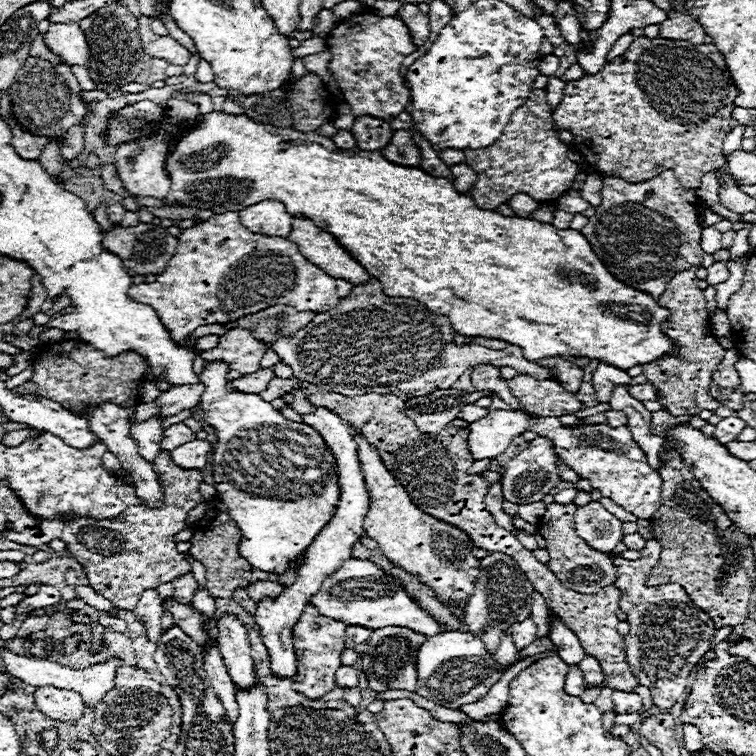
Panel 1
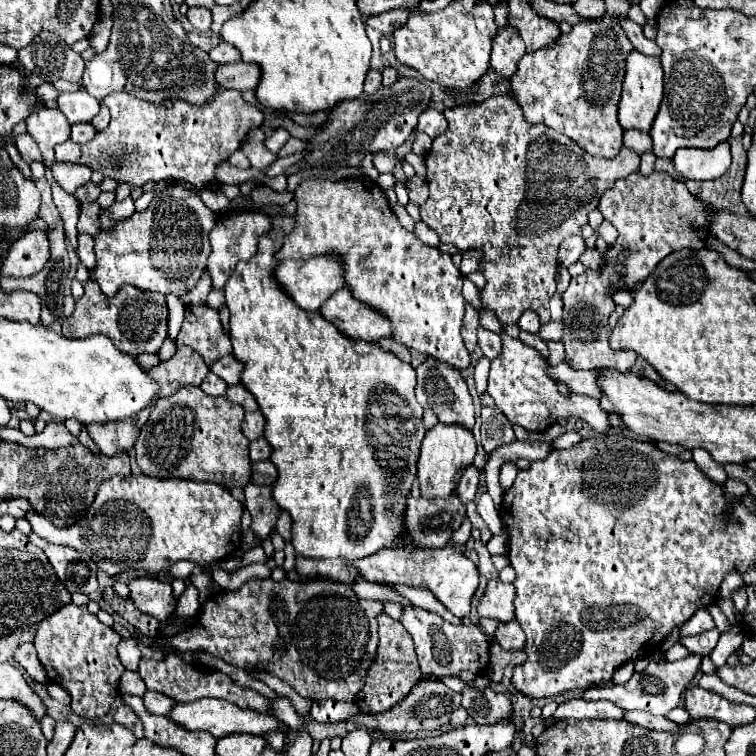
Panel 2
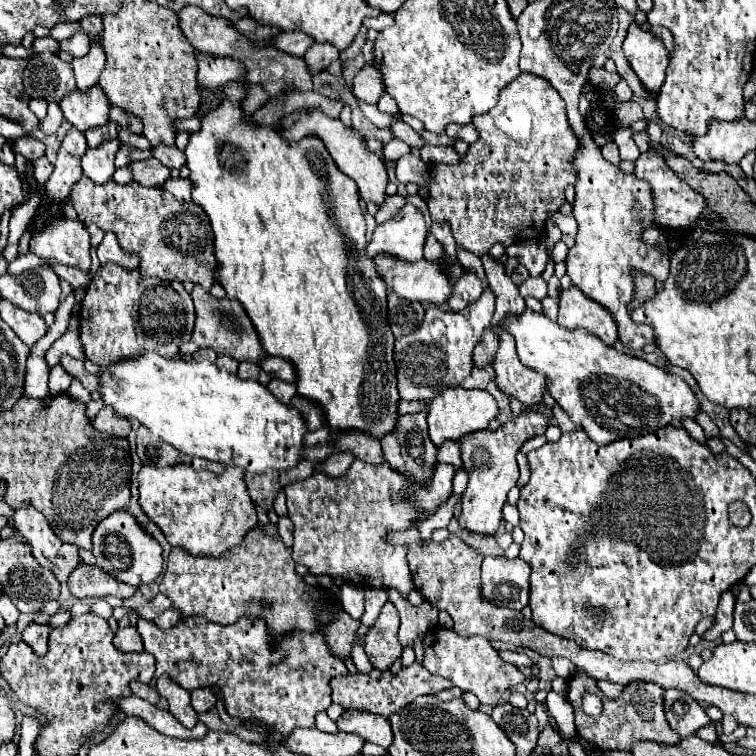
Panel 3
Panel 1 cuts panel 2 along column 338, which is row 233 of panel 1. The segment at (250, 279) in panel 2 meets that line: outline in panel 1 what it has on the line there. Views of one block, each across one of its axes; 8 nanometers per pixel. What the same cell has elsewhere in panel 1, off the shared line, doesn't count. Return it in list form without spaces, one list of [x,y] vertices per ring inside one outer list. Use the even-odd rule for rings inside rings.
[[[210,112],[210,114],[202,116],[200,128],[194,128],[190,134],[186,134],[182,138],[182,142],[176,146],[176,150],[168,158],[166,168],[168,168],[168,174],[172,178],[170,192],[164,200],[150,198],[150,206],[160,206],[162,202],[184,202],[184,204],[190,204],[190,206],[200,208],[200,210],[208,208],[216,214],[222,214],[222,212],[240,212],[246,206],[252,206],[252,204],[262,202],[262,200],[278,200],[286,206],[286,210],[292,216],[304,214],[306,218],[314,220],[316,226],[330,232],[352,254],[352,258],[356,258],[376,280],[380,280],[384,294],[396,296],[396,298],[408,296],[408,298],[420,300],[428,310],[442,314],[442,316],[448,316],[454,330],[460,336],[484,336],[484,338],[496,338],[496,340],[510,342],[514,346],[520,346],[524,352],[524,358],[528,358],[528,360],[538,360],[544,356],[574,354],[574,356],[598,358],[600,362],[612,364],[612,366],[622,368],[622,370],[628,370],[636,364],[648,364],[656,358],[662,358],[668,352],[674,352],[670,338],[666,338],[660,332],[660,324],[670,318],[670,312],[660,308],[658,302],[652,300],[650,294],[638,292],[630,286],[624,286],[616,278],[612,278],[612,274],[606,270],[606,266],[592,252],[592,248],[590,248],[590,244],[582,232],[570,230],[570,228],[558,230],[552,224],[540,224],[532,218],[508,218],[508,216],[502,216],[500,212],[494,212],[494,210],[482,210],[474,204],[474,200],[470,196],[460,194],[448,178],[436,178],[436,176],[430,176],[422,170],[418,170],[418,168],[388,162],[378,150],[366,150],[366,152],[360,148],[340,150],[340,148],[336,148],[336,144],[330,138],[320,136],[316,132],[298,132],[294,128],[276,128],[270,124],[256,124],[254,120],[250,120],[246,116]]]

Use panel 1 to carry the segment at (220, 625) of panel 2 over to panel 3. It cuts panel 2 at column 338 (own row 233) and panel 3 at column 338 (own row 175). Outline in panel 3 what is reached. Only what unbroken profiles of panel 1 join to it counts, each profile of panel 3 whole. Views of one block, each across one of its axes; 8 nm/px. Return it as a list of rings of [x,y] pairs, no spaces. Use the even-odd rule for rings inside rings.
[[[190,616],[186,620],[180,620],[172,630],[160,630],[154,622],[138,618],[136,628],[144,640],[144,650],[156,658],[156,678],[168,674],[186,690],[216,684],[222,690],[230,716],[242,720],[260,720],[268,730],[274,730],[282,736],[288,736],[288,732],[300,726],[314,728],[316,714],[326,710],[332,702],[328,680],[348,672],[342,660],[328,652],[328,646],[324,644],[324,638],[320,634],[296,632],[294,636],[284,638],[284,642],[280,642],[276,648],[270,648],[262,620],[240,618],[236,624],[220,626],[208,620],[200,620],[200,616]]]

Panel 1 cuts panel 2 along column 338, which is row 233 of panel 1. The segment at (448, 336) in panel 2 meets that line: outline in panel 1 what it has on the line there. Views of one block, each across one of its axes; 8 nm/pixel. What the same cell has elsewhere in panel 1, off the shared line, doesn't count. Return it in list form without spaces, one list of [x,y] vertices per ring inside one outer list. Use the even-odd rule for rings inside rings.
[[[238,212],[214,214],[206,222],[196,222],[192,228],[182,230],[178,236],[176,256],[170,258],[166,270],[152,284],[132,284],[128,296],[134,302],[148,304],[156,310],[158,318],[164,322],[174,342],[182,342],[188,334],[192,334],[198,326],[206,324],[228,324],[248,314],[256,314],[268,306],[286,304],[296,310],[312,310],[312,312],[328,312],[338,306],[340,298],[336,294],[336,278],[328,276],[316,264],[308,262],[298,246],[288,238],[280,236],[264,236],[246,230],[240,224]]]

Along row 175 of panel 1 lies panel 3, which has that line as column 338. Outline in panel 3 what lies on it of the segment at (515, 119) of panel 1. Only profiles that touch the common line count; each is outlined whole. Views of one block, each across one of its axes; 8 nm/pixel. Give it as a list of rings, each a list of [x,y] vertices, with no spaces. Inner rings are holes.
[[[354,460],[344,476],[332,478],[316,472],[306,480],[284,486],[288,516],[294,522],[294,562],[304,564],[310,574],[330,574],[366,588],[396,588],[408,596],[414,590],[406,560],[408,548],[404,544],[390,544],[388,532],[418,528],[420,522],[446,504],[452,496],[454,474],[456,466],[438,462],[432,484],[416,488],[412,476],[396,472],[386,460],[384,464]],[[416,516],[424,516],[424,520],[416,520]]]

